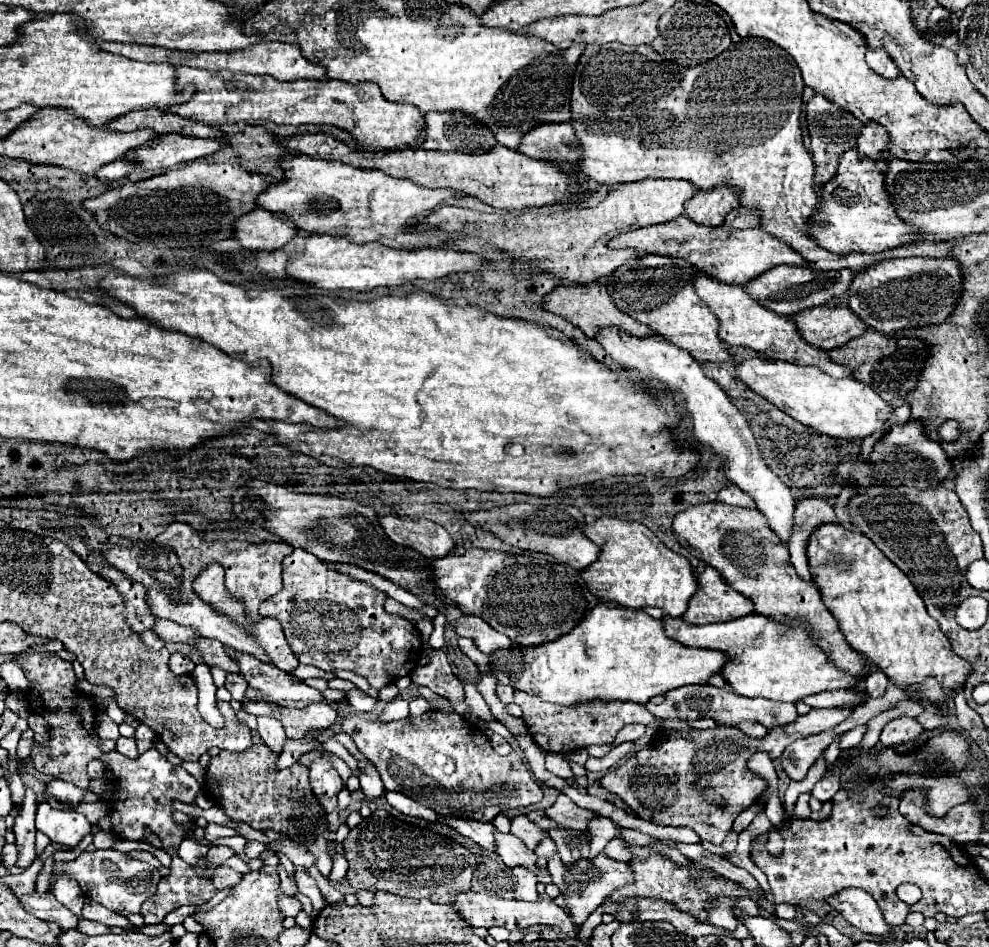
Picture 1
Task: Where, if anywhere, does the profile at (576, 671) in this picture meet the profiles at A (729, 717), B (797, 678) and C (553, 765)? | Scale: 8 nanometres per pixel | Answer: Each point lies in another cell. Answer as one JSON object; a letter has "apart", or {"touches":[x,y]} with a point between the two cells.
{"A":{"touches":[683,686]},"B":{"touches":[695,646]},"C":"apart"}

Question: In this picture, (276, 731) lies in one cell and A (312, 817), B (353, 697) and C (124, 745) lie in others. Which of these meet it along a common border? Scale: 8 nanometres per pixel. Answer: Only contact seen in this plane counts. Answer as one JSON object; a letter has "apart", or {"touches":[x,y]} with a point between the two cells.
{"A":{"touches":[270,747]},"B":"apart","C":"apart"}

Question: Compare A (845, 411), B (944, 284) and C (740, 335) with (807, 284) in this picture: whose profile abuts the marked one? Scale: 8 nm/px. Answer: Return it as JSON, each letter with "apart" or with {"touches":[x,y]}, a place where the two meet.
{"A":"apart","B":{"touches":[850,286]},"C":{"touches":[762,304]}}

